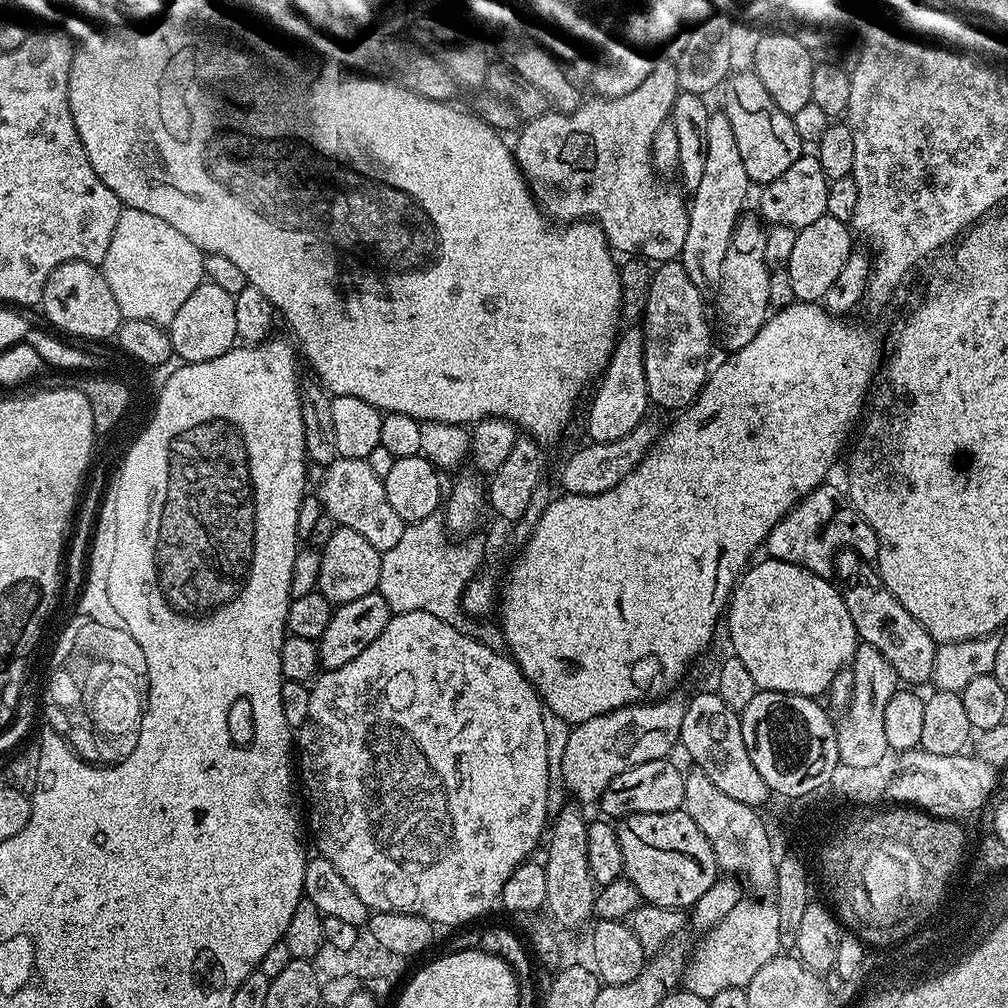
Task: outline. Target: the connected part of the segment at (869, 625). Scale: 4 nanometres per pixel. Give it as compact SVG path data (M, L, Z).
M845 550L836 555L834 572L837 577L840 575L840 596L846 602L846 610L850 610L850 622L854 622L857 637L863 643L874 646L874 650L878 650L878 654L882 654L882 658L894 666L897 677L903 683L904 680L908 683L905 685L927 685L932 679L938 645L912 617L910 610L906 610L906 606L902 606L902 602L890 594L879 571L869 561L861 560L856 553Z

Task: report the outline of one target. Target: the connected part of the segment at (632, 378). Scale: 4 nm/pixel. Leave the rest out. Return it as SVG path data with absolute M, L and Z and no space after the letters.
M629 327L624 333L617 339L612 359L595 385L594 395L588 405L587 439L598 444L621 440L623 436L631 434L647 417L644 415L650 409L644 361L644 333L639 327Z

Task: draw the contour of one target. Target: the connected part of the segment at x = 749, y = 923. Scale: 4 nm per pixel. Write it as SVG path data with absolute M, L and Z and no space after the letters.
M741 898L738 906L722 918L707 933L701 935L700 945L690 952L690 959L682 972L685 989L709 1001L714 994L731 987L747 989L748 984L775 956L781 955L779 946L779 916L775 903L768 898Z

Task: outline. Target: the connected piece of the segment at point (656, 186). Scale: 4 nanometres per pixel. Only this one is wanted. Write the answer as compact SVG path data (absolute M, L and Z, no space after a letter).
M664 58L664 61L657 63L653 67L650 78L646 78L646 82L642 82L642 86L638 86L638 90L632 90L630 94L616 96L613 98L592 98L592 101L581 103L580 107L574 113L561 113L555 110L543 112L538 118L527 121L519 129L520 137L514 143L514 155L517 164L520 165L521 172L524 173L525 180L533 189L539 190L543 184L553 184L556 188L544 188L538 192L538 200L542 205L543 211L547 213L553 221L556 222L594 222L600 229L604 231L604 237L608 240L609 248L617 253L622 254L634 253L637 257L643 258L645 261L653 262L672 262L677 259L682 250L682 246L686 242L686 230L688 229L688 209L685 197L679 191L675 192L672 188L667 188L667 183L661 182L656 171L652 168L652 143L654 142L654 134L658 134L658 126L662 126L662 122L669 119L672 115L672 107L676 101L676 95L680 91L680 83L678 82L678 74L676 67L672 65L671 59Z

